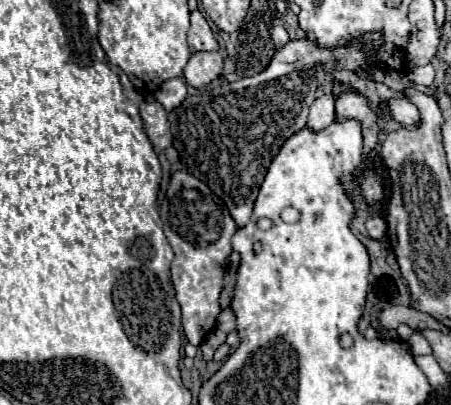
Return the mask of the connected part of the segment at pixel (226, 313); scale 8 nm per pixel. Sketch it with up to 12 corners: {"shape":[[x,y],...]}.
{"shape":[[229,307],[219,313],[217,325],[225,333],[235,329],[235,313]]}

